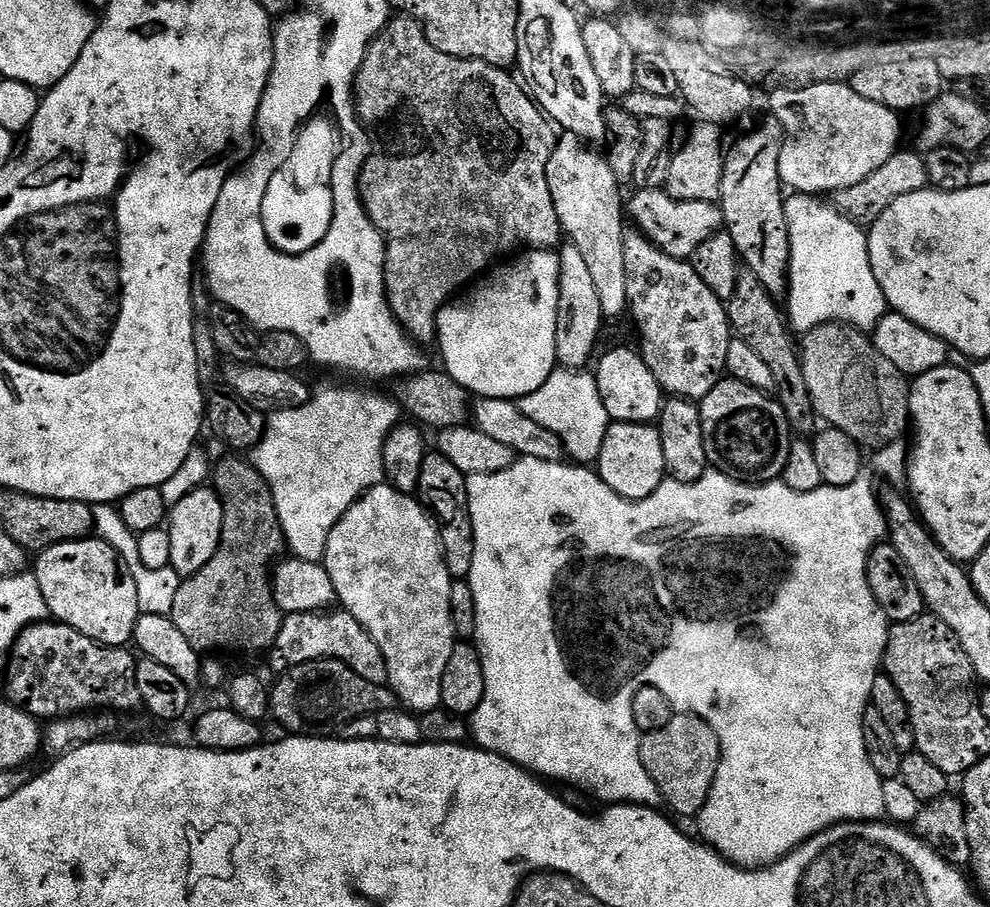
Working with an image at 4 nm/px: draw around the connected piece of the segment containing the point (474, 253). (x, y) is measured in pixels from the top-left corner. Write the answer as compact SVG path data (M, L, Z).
M396 14L372 40L366 58L356 75L354 112L364 125L370 141L368 160L359 175L359 198L373 225L384 235L384 287L388 309L417 345L425 346L424 344L428 343L431 345L435 341L436 315L461 291L459 288L463 284L471 285L477 277L487 273L497 261L517 250L552 250L561 243L558 210L554 210L554 198L550 198L550 186L546 182L546 166L550 162L550 154L556 148L558 132L553 121L544 115L540 105L525 91L521 81L515 75L511 76L512 74L511 71L495 68L481 60L463 60L450 54L442 54L442 50L430 46L424 27L417 20Z

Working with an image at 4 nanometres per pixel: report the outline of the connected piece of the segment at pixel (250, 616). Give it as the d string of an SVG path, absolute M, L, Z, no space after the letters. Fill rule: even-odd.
M220 460L215 461L214 467L210 472L210 484L215 488L218 498L222 502L222 538L218 542L218 550L214 554L214 558L210 558L210 562L206 562L206 566L202 566L202 570L198 574L181 579L180 589L174 597L173 610L171 612L174 626L178 626L178 630L182 630L182 635L186 637L186 642L190 642L190 646L194 646L196 651L201 654L220 654L223 648L233 648L236 652L264 652L267 653L275 644L278 638L278 630L282 626L285 613L280 611L278 602L272 594L272 578L274 565L285 555L286 541L284 539L284 531L280 525L278 518L278 510L274 506L274 498L270 486L266 482L266 478L262 478L262 474L256 468L256 465L244 460Z

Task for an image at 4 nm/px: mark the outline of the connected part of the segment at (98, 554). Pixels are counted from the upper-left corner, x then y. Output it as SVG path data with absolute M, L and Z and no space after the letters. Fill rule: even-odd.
M89 538L50 546L35 557L34 573L42 588L49 613L95 644L122 648L133 643L136 619L141 615L138 590L127 566L106 542Z

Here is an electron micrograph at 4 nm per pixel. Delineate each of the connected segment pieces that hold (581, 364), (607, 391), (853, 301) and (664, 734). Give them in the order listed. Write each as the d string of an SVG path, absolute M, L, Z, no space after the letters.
M571 242L559 249L560 277L558 278L558 326L556 327L556 362L564 370L584 370L596 348L600 327L606 324L601 301L593 278L582 258L581 251Z
M633 347L608 351L594 368L596 385L611 421L625 424L653 423L663 408L664 391L639 351Z
M792 194L784 201L790 234L787 323L796 334L814 330L820 324L834 323L851 324L861 330L875 329L889 306L870 266L865 229L845 218L835 207L816 200L819 199Z
M673 715L662 730L649 732L641 739L641 758L663 796L663 803L680 816L699 817L720 765L720 743L712 727L697 716Z

